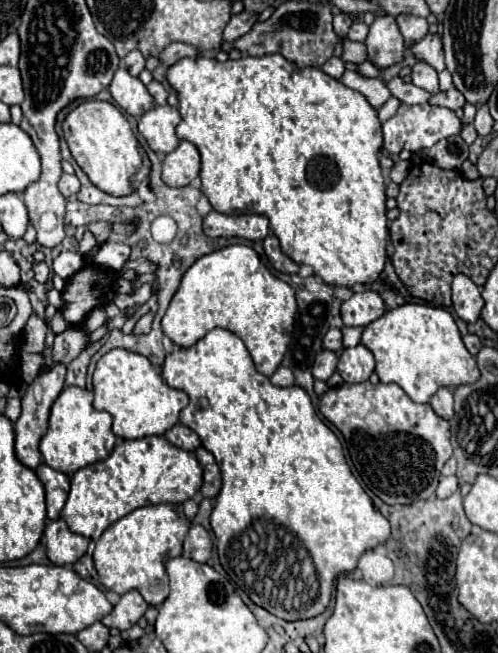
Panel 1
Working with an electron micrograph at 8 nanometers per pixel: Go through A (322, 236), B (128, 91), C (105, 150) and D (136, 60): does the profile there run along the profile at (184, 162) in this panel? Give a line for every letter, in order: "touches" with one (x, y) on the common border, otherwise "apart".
A: touches (198, 152)
B: apart
C: apart
D: apart

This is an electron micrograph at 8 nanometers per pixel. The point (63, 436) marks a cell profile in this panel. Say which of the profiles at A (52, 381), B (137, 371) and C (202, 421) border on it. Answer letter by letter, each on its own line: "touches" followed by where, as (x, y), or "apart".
A: touches (47, 424)
B: touches (106, 412)
C: apart

